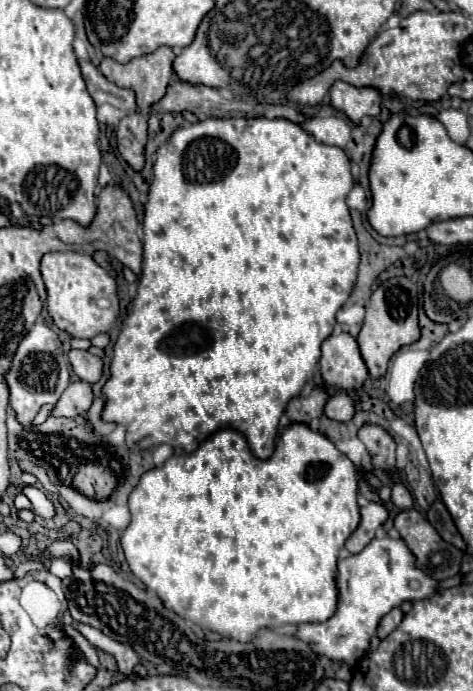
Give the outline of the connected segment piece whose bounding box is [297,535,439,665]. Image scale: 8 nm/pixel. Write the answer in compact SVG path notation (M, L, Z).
M375 537L363 551L339 561L339 603L337 613L323 623L303 623L297 633L307 641L315 653L355 665L369 649L369 641L377 631L379 621L403 601L423 601L433 597L439 589L437 581L417 569L415 555L409 551L401 537Z

